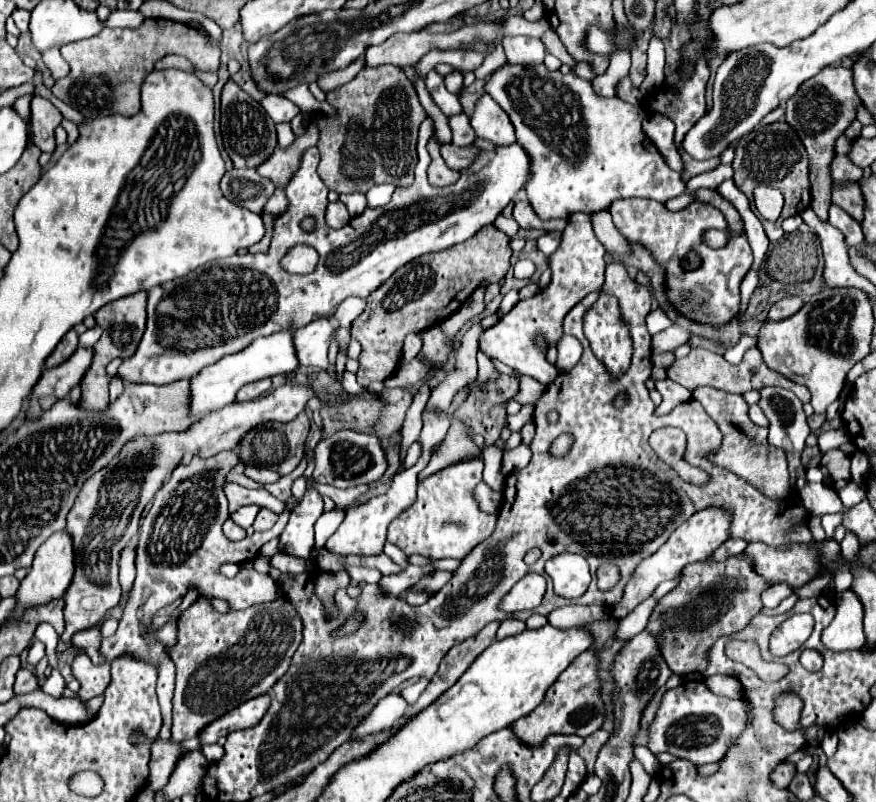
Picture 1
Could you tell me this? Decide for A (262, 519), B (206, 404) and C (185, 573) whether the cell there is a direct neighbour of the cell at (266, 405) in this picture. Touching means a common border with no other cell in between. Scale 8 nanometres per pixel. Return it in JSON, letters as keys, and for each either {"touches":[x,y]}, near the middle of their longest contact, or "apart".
{"A":"apart","B":{"touches":[217,410]},"C":{"touches":[199,456]}}

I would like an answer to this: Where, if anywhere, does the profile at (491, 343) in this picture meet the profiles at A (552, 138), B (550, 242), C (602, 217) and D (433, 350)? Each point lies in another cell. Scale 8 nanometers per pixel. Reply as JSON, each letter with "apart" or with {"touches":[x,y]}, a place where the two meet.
{"A":{"touches":[580,212]},"B":{"touches":[558,246]},"C":{"touches":[595,234]},"D":"apart"}

